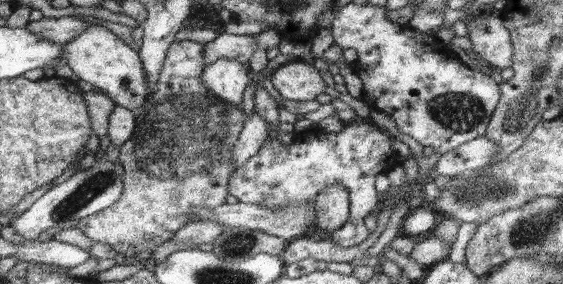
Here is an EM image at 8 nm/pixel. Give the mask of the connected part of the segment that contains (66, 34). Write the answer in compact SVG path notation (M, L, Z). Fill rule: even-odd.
M64 16L64 18L42 18L42 20L38 21L28 21L28 25L25 28L30 31L30 33L36 34L36 37L42 37L44 40L50 43L56 43L56 45L65 45L66 43L72 42L76 36L82 36L82 32L84 32L84 30L88 30L90 26L98 26L98 24L93 25L91 20L84 21L74 16Z

